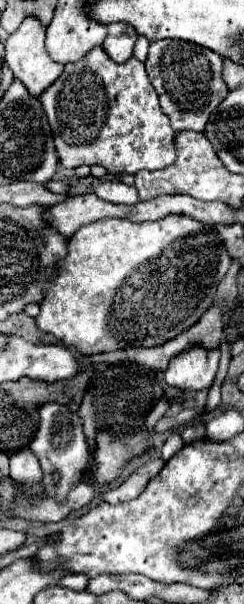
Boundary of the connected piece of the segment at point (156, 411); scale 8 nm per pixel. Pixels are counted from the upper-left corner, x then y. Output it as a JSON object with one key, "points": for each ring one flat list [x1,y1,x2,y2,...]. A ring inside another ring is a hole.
{"points":[[161,398,161,401,159,401,153,408,151,409,151,412,147,415,147,418,145,420,145,426,149,430,153,430,156,423,165,415,167,410,170,407,170,403,166,398]]}

